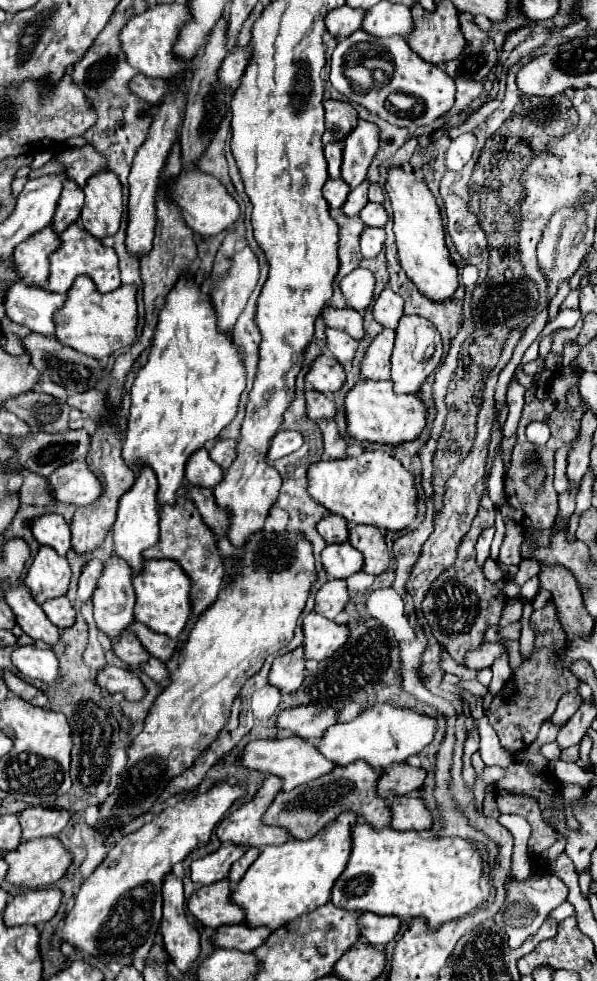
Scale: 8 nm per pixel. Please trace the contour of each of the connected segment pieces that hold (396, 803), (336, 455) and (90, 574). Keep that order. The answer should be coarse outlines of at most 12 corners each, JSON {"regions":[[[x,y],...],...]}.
{"regions":[[[416,795],[390,801],[396,831],[430,829],[432,817]],[[332,419],[316,421],[322,431],[324,455],[346,457],[346,443]],[[90,559],[78,577],[78,599],[88,601],[102,571],[102,561]]]}

